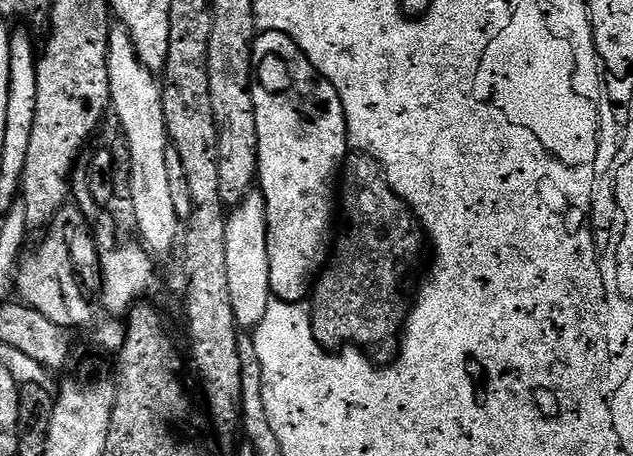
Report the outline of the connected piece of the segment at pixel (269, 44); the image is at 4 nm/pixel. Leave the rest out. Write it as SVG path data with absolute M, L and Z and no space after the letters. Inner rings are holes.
M282 31L261 32L257 36L256 42L252 44L252 71L255 84L258 86L252 90L252 98L254 99L254 123L258 123L258 167L256 168L256 172L258 174L258 189L266 203L268 250L270 251L270 287L272 288L272 295L275 300L300 303L309 296L314 282L319 278L322 270L330 260L330 250L334 244L334 229L332 233L332 201L334 205L334 198L338 193L338 178L342 173L344 158L350 152L348 124L346 123L346 115L344 114L342 99L338 95L338 91L334 91L334 87L329 81L317 73L315 67L310 63L310 59L306 59L306 55L298 47L298 43L294 43L294 39L290 39L290 35L286 35Z

